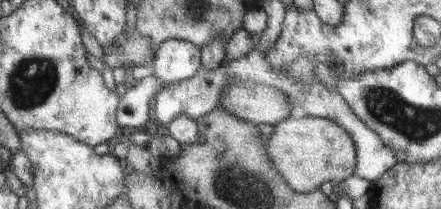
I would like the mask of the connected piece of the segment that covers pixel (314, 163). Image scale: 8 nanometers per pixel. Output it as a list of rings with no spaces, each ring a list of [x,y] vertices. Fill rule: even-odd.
[[[320,116],[286,117],[284,121],[275,123],[274,132],[268,139],[267,152],[287,184],[303,193],[320,189],[320,183],[342,182],[350,178],[354,167],[358,166],[356,144],[351,133],[335,120]]]

